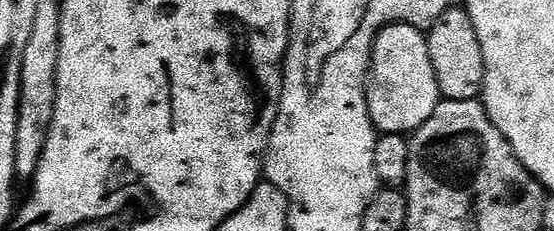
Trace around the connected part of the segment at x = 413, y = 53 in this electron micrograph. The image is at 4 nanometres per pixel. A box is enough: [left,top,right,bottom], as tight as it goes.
[366,25,441,135]

